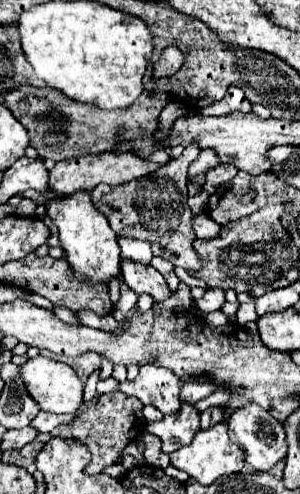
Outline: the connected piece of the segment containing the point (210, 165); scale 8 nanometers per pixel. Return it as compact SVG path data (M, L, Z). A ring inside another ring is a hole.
M210 149L200 151L200 157L190 165L188 177L196 177L196 175L204 175L210 169L214 169L218 165L218 157L214 157L214 153L210 153Z

